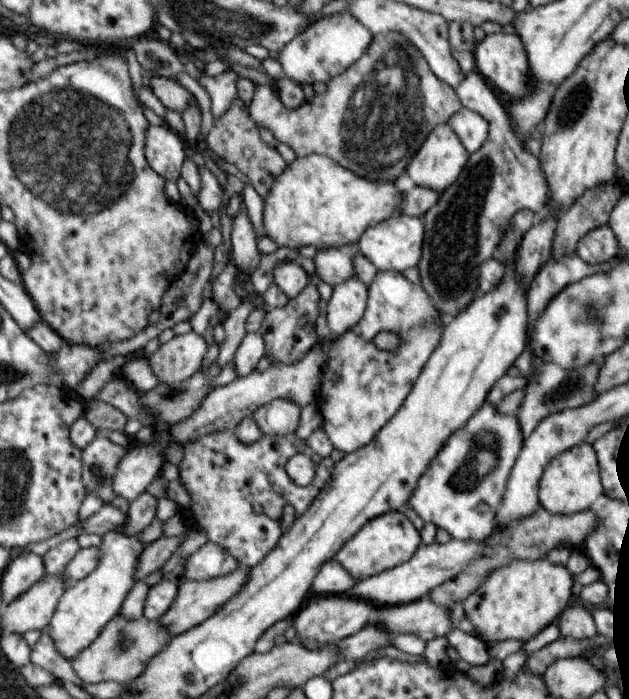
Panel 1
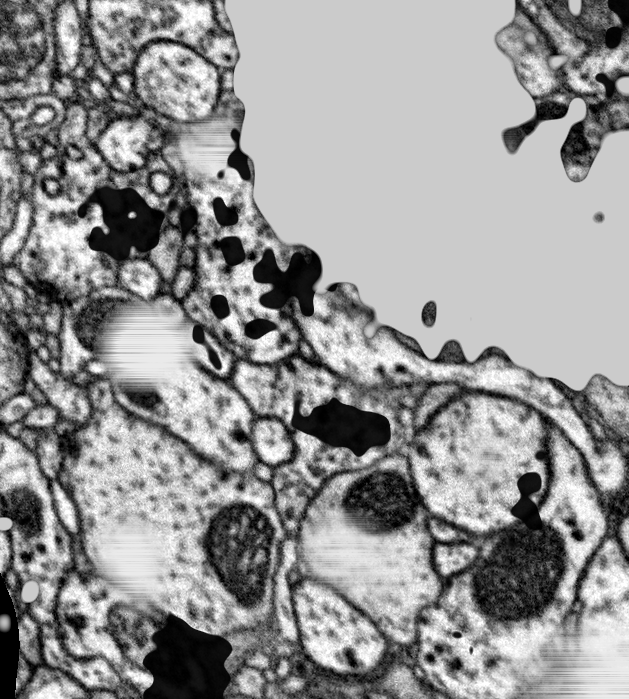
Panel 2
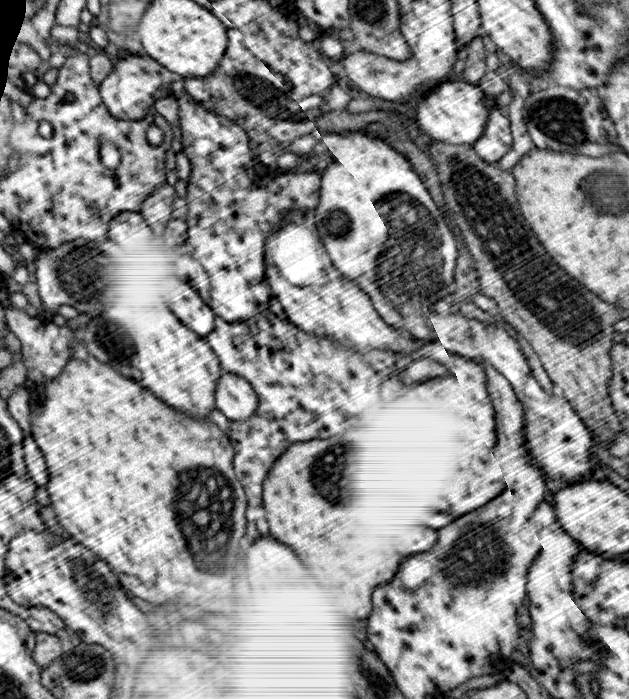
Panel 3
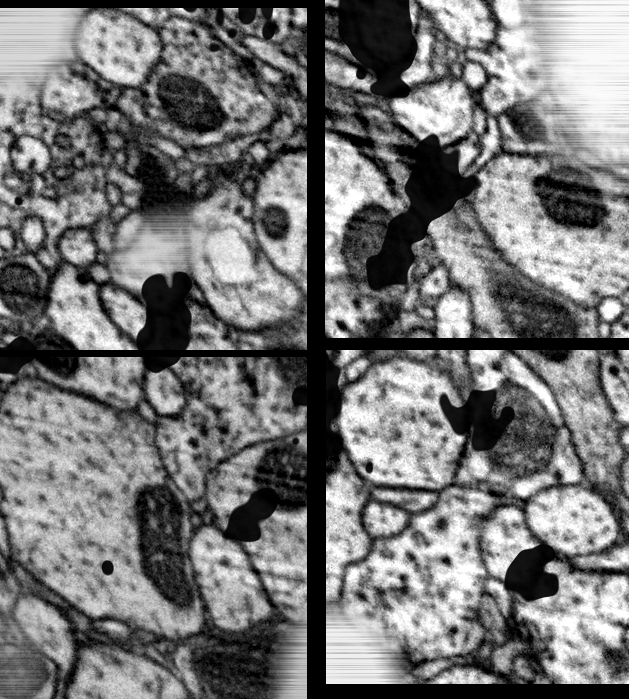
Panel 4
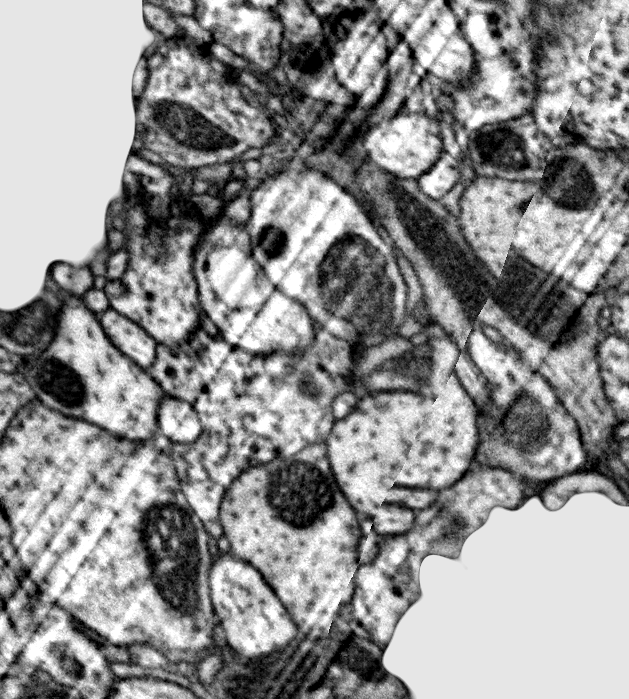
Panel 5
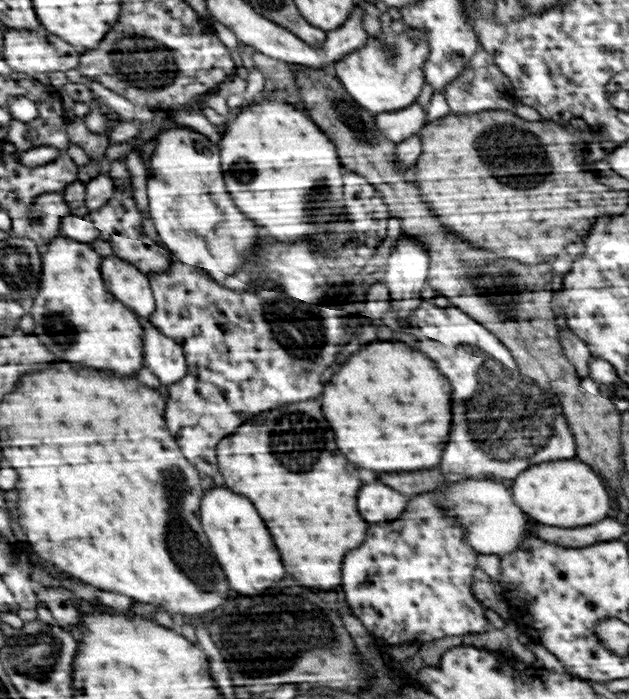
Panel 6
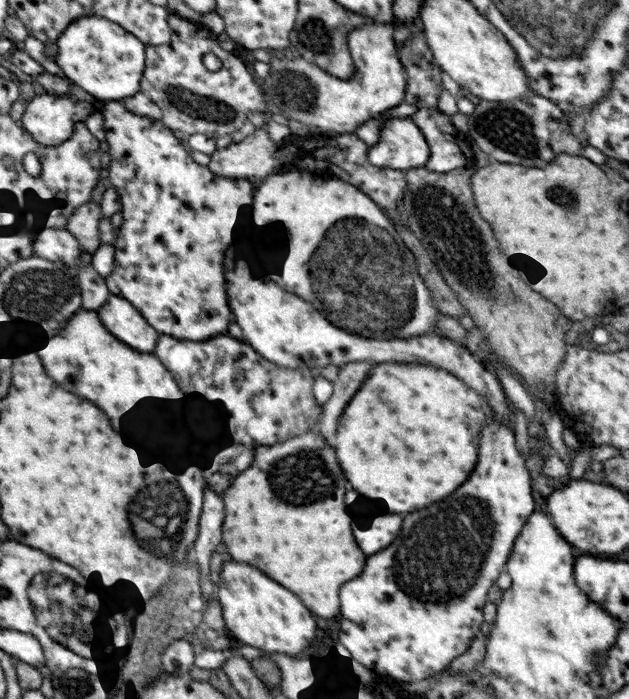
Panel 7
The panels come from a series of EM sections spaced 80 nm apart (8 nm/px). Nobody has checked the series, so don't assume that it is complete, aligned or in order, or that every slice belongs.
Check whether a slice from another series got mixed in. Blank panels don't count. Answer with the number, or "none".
1

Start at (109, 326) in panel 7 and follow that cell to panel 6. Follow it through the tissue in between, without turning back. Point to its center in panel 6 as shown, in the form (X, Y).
(132, 286)

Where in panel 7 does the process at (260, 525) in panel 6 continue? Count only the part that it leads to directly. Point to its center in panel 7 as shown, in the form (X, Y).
(263, 615)

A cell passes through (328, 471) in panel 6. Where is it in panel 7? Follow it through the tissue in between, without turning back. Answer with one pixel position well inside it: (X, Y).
(287, 514)

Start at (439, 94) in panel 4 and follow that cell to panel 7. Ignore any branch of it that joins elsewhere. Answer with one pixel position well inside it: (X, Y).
(402, 147)

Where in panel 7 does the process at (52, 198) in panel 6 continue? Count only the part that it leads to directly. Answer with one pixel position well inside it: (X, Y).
(58, 245)

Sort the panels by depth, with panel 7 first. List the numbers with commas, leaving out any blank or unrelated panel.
7, 2, 3, 5, 4, 6

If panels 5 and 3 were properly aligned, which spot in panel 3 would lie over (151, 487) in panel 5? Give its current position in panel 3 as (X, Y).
(197, 454)

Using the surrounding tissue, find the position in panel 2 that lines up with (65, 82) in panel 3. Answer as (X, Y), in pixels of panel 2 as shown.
(67, 138)

